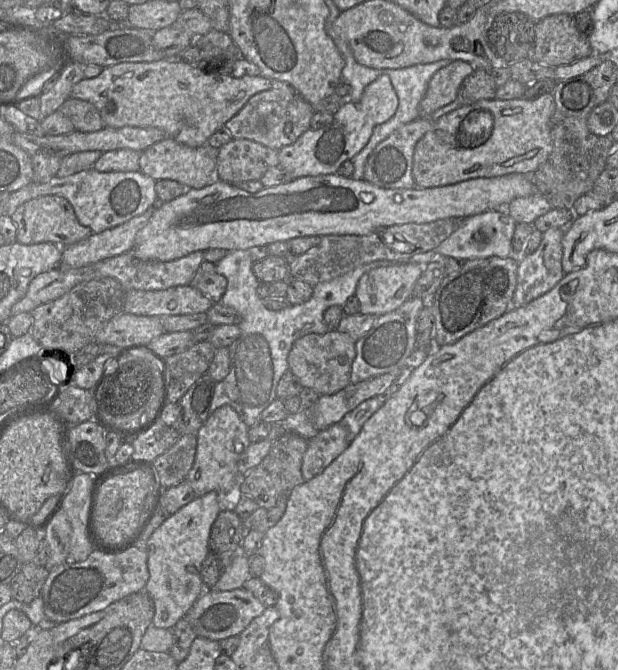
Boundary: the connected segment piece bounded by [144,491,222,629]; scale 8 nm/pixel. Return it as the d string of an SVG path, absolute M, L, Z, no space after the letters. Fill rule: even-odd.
M215 491L195 497L157 528L145 544L149 579L144 591L154 604L152 625L173 629L205 591L201 566L209 554L210 532L222 510L222 500Z

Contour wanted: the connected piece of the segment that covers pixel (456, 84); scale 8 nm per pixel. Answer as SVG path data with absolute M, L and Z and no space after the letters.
M461 60L452 61L438 70L430 79L420 102L420 117L430 118L436 110L454 102L462 82L474 71L471 64Z

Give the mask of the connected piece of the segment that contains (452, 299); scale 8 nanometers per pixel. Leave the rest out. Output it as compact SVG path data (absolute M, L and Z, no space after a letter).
M516 255L508 258L492 256L466 260L458 272L446 275L435 294L427 300L434 316L435 345L453 344L509 311L513 307L518 267Z

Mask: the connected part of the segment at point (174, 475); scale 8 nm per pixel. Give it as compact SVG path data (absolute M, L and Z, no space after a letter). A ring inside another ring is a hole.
M195 434L180 435L177 442L154 461L161 483L174 487L186 480L193 466L197 450Z

